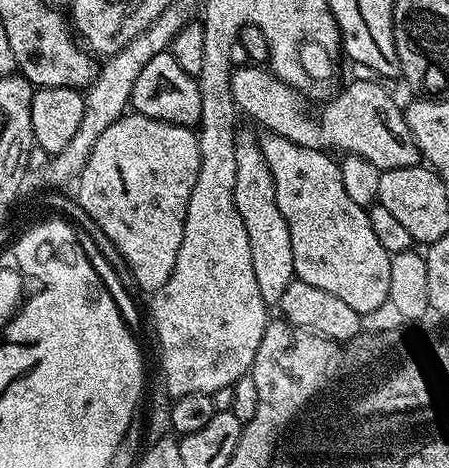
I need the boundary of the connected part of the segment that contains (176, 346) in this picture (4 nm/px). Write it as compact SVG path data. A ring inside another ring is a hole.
M211 16L203 19L206 37L206 67L214 68L220 66L220 83L217 86L201 85L200 99L202 100L202 112L200 113L200 121L198 123L198 137L200 140L200 167L198 168L198 180L194 180L194 192L190 192L190 204L186 212L186 228L182 232L182 248L178 248L178 260L174 260L174 272L170 276L170 280L166 280L166 284L162 284L162 288L158 288L151 295L152 298L152 322L156 325L156 338L160 341L160 366L164 369L162 381L168 389L169 396L172 400L181 398L182 396L190 396L190 392L202 392L203 394L211 394L218 388L226 388L231 386L233 382L237 382L240 378L245 377L251 371L252 361L258 352L258 344L262 344L262 332L266 332L270 321L269 303L262 300L262 292L258 292L258 279L254 277L254 263L250 260L250 240L246 236L246 224L242 224L242 216L238 216L238 208L234 205L234 175L238 173L238 160L236 159L236 140L238 131L236 131L236 118L238 119L238 111L236 101L232 95L232 72L233 65L230 60L230 47L238 41L237 35L232 32L225 33L220 39L214 38L217 33L216 25Z

